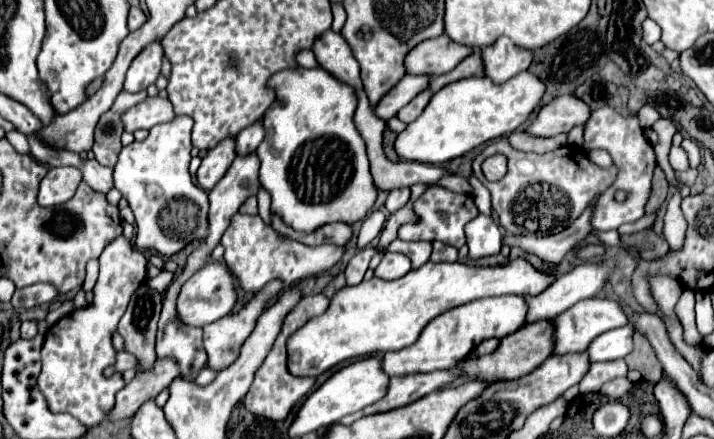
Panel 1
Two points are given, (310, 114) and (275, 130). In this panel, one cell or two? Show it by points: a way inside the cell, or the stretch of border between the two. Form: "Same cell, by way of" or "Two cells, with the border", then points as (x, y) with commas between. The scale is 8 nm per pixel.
Same cell, by way of (283, 125)

